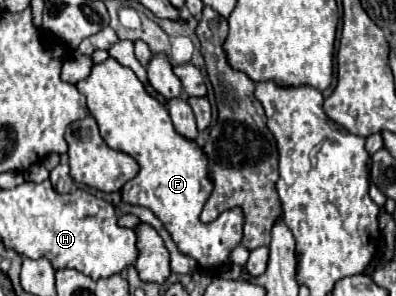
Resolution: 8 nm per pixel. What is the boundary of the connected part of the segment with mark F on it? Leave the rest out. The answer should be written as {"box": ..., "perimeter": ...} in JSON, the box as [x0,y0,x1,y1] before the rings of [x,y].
{"box":[75,58,243,274],"perimeter":[[[107,58],[105,62],[93,64],[91,74],[75,84],[79,88],[79,92],[83,92],[87,96],[87,108],[91,112],[91,116],[97,120],[99,130],[103,140],[113,148],[113,150],[121,150],[129,156],[133,156],[139,164],[139,174],[129,180],[123,190],[123,202],[125,204],[137,204],[137,206],[145,206],[149,208],[167,228],[167,232],[171,234],[173,242],[177,244],[181,254],[191,256],[193,260],[199,262],[199,268],[215,274],[223,264],[227,264],[229,252],[239,246],[241,236],[243,236],[243,212],[239,208],[223,212],[217,220],[213,220],[211,224],[201,224],[199,214],[203,210],[203,204],[211,192],[211,182],[207,178],[207,160],[203,156],[203,152],[199,150],[199,146],[183,136],[179,136],[173,128],[169,110],[165,106],[161,106],[155,98],[151,98],[143,84],[139,82],[139,78],[135,76],[135,72],[127,66],[121,66],[115,58]]]}

